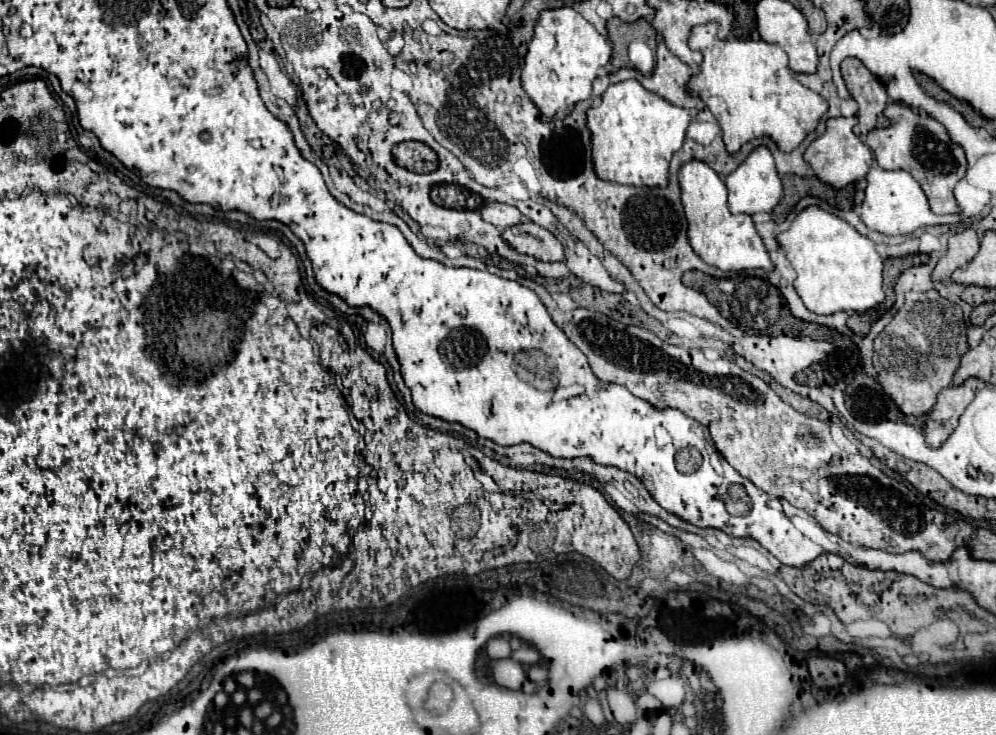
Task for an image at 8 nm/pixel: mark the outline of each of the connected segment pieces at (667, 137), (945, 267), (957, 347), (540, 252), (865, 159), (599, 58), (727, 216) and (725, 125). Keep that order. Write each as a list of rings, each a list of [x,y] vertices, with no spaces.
[[[636,80],[610,86],[598,106],[588,110],[586,128],[592,136],[592,164],[600,180],[626,186],[664,188],[668,184],[668,164],[672,154],[682,148],[682,136],[696,110],[678,108],[664,98],[644,90]]]
[[[970,228],[960,232],[960,234],[950,236],[948,238],[948,252],[940,258],[932,278],[936,282],[950,284],[952,274],[958,268],[966,268],[966,264],[970,264],[970,260],[978,254],[978,246],[980,246],[980,240],[978,240],[976,232],[970,230]]]
[[[936,290],[908,292],[900,312],[874,340],[872,362],[878,372],[878,382],[900,412],[906,416],[924,416],[936,404],[938,392],[952,384],[952,376],[966,350],[962,308],[944,300]]]
[[[530,220],[504,228],[502,238],[518,254],[534,256],[540,262],[562,262],[564,260],[564,248],[558,242],[558,238]]]
[[[830,118],[826,122],[826,132],[814,140],[808,150],[804,152],[804,160],[808,162],[808,166],[814,170],[814,174],[818,176],[818,180],[822,180],[824,184],[832,186],[832,188],[844,188],[852,182],[858,182],[862,178],[866,178],[870,166],[872,166],[872,152],[870,148],[860,142],[860,138],[854,134],[854,126],[858,124],[858,118]]]
[[[572,8],[542,10],[534,26],[534,36],[528,42],[528,54],[522,68],[522,88],[540,110],[540,114],[552,120],[566,104],[588,100],[592,94],[592,82],[598,70],[610,62],[612,46],[596,28],[584,20]]]
[[[692,160],[680,168],[678,174],[682,188],[682,206],[688,220],[688,242],[694,252],[710,266],[722,272],[740,272],[752,268],[772,270],[772,262],[764,250],[754,222],[748,214],[730,214],[726,204],[726,186],[720,176],[704,162]]]
[[[716,24],[696,26],[692,30],[688,46],[692,50],[700,50],[704,62],[690,78],[690,84],[686,84],[686,90],[694,92],[694,96],[700,98],[718,120],[728,154],[738,154],[746,142],[756,138],[770,138],[782,152],[792,152],[810,132],[816,130],[818,120],[828,110],[826,100],[794,78],[794,72],[788,68],[788,56],[780,46],[768,44],[764,40],[720,40],[716,38],[716,30]]]

